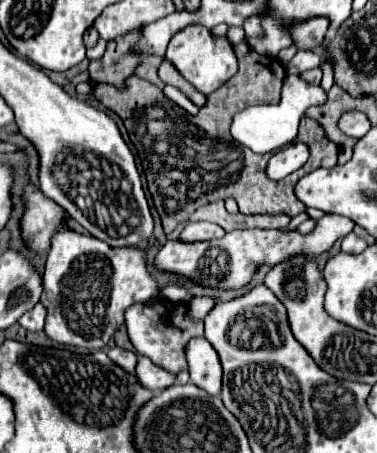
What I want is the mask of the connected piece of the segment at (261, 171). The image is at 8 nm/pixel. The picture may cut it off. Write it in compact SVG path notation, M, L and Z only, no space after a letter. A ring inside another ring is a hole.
M241 42L233 48L239 60L237 74L207 96L207 104L197 116L189 116L151 84L131 84L147 82L137 76L127 78L123 88L111 84L95 84L93 88L97 100L109 110L117 112L129 130L129 138L141 158L153 206L161 216L165 234L173 232L181 222L187 222L195 208L227 198L233 198L239 204L241 214L297 216L307 208L303 202L299 202L299 198L295 198L295 182L299 182L299 178L307 176L315 168L331 168L337 164L337 146L323 136L323 128L311 118L301 120L297 134L297 142L305 142L311 150L311 156L303 168L299 168L295 174L289 174L287 180L279 182L273 182L265 176L265 154L253 154L229 136L229 122L233 114L253 104L279 102L281 78L285 78L285 68L277 58L257 54L247 46L247 42Z

